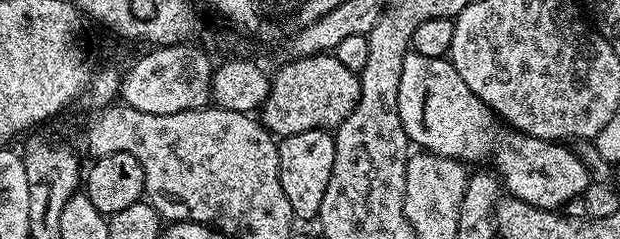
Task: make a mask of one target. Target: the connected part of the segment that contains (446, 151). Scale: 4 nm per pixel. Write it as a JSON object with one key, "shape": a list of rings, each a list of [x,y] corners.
{"shape":[[[405,55],[402,77],[398,81],[398,117],[402,117],[402,129],[406,129],[409,144],[421,151],[458,159],[465,165],[473,165],[492,155],[491,166],[503,190],[513,199],[554,211],[572,199],[581,198],[588,188],[590,180],[586,165],[571,146],[523,135],[521,131],[512,130],[507,123],[500,122],[486,104],[470,93],[466,81],[458,77],[458,69],[454,69],[447,57]]]}

